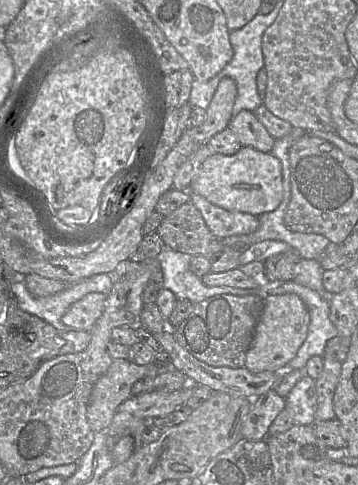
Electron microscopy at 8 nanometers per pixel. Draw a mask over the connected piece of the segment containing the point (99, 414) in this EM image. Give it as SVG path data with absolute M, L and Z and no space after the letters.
M115 359L108 370L96 381L88 403L86 417L97 433L112 423L119 406L132 396L133 385L172 367L157 367L153 363L137 365L129 359Z

